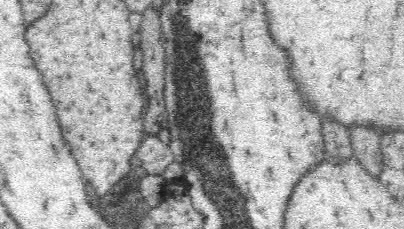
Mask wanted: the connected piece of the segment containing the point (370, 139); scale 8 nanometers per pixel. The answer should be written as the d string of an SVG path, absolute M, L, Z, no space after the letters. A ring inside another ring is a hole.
M352 125L350 127L350 139L352 139L352 149L356 153L356 157L362 161L362 165L372 171L378 173L380 171L380 133L374 127L368 125Z

